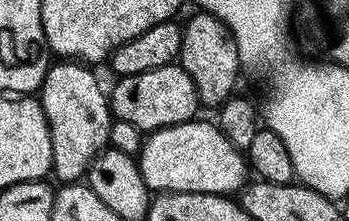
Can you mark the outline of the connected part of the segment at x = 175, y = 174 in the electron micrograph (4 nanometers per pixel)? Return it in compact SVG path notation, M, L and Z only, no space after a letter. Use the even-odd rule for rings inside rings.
M202 119L154 130L137 154L139 170L148 189L165 193L221 193L235 195L249 177L247 158L220 131L218 124Z

